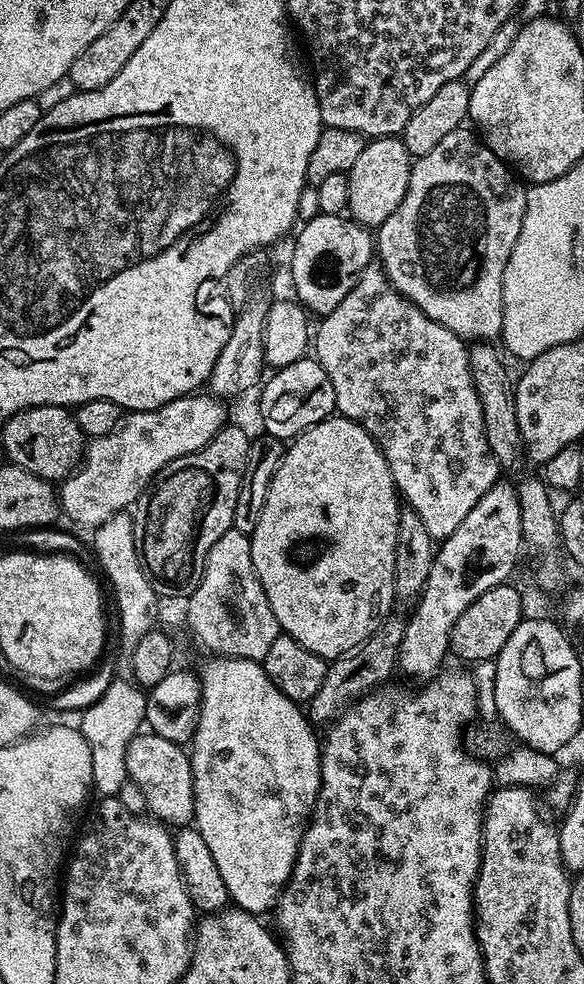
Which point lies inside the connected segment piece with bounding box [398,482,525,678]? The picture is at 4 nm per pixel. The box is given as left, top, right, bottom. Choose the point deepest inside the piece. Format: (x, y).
(484, 550)

